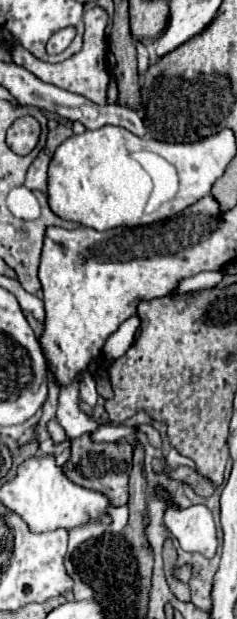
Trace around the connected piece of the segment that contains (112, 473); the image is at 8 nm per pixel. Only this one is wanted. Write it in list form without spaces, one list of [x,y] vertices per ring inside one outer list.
[[[83,434],[81,438],[71,440],[71,456],[65,462],[63,472],[77,486],[107,494],[111,504],[115,504],[115,506],[127,504],[127,496],[129,496],[127,480],[129,480],[129,472],[131,472],[131,452],[133,452],[133,446],[129,442],[95,444],[89,440],[89,434]]]

